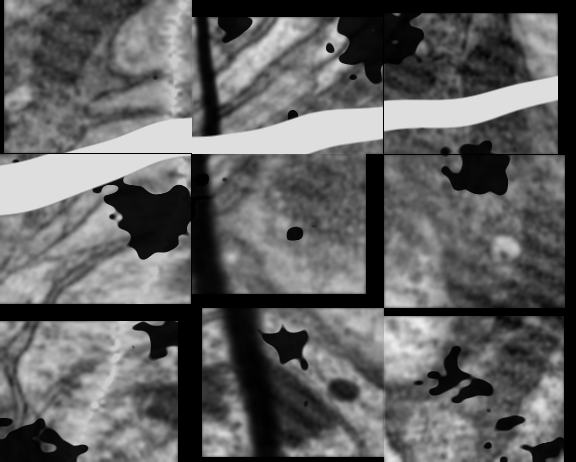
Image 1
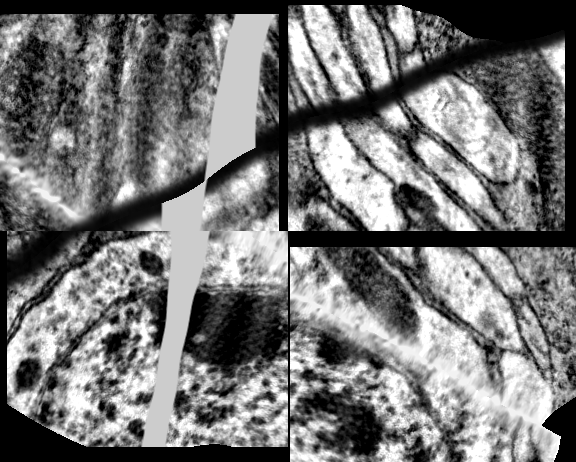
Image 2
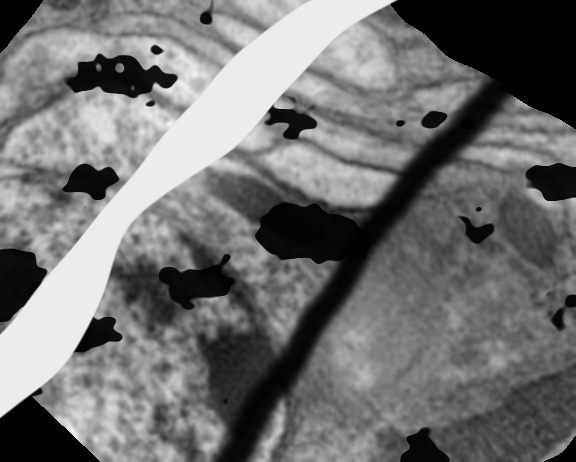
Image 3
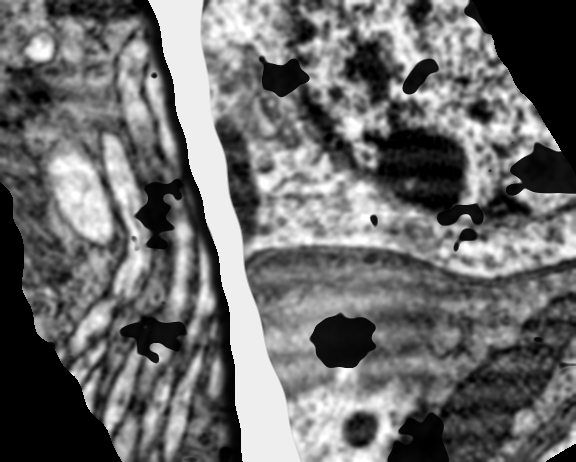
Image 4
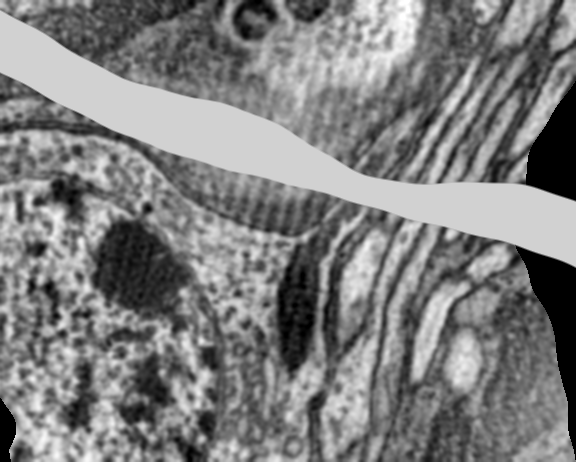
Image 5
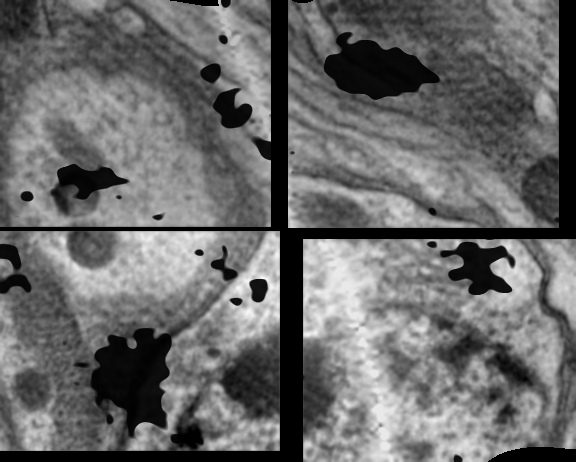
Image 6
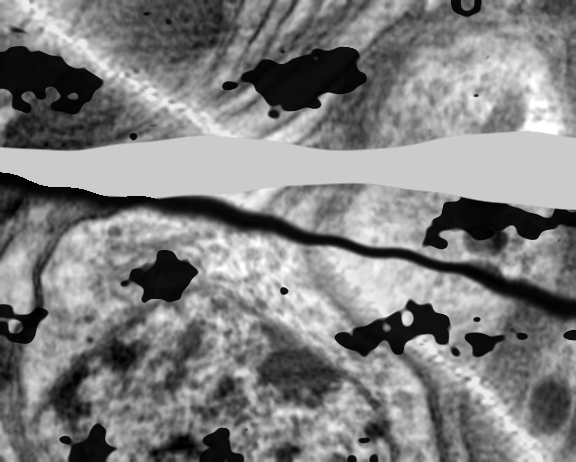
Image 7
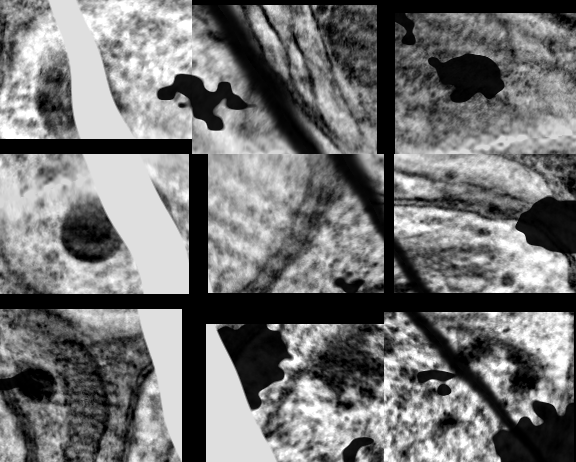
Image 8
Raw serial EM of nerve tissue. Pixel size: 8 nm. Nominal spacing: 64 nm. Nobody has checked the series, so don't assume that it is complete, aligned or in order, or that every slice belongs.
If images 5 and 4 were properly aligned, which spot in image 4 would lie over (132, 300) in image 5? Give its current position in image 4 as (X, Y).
(416, 138)

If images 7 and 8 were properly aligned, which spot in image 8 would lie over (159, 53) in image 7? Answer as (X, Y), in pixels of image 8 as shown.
(411, 72)

